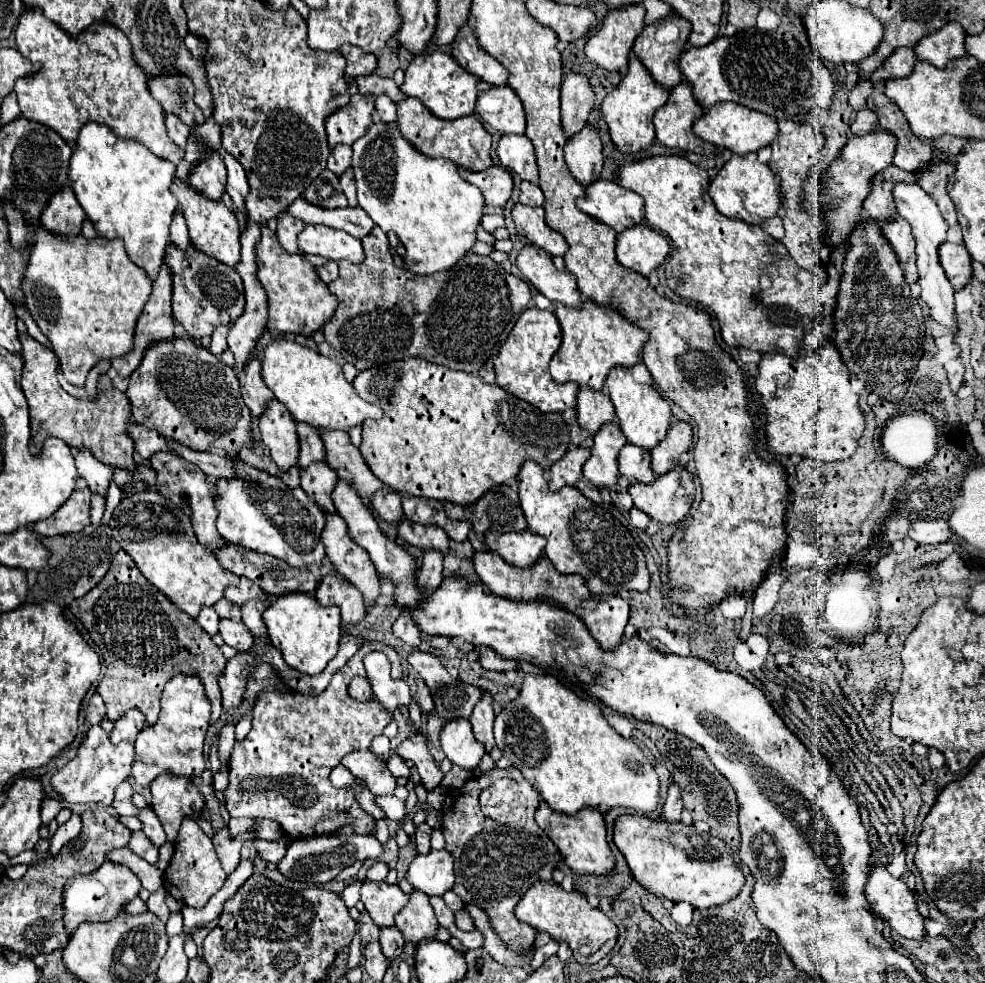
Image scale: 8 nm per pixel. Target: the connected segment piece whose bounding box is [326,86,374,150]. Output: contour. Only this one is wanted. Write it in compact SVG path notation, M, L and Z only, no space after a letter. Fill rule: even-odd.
M352 86L350 104L336 110L326 120L326 134L330 150L338 144L352 146L368 128L372 126L374 116L374 96L364 96Z

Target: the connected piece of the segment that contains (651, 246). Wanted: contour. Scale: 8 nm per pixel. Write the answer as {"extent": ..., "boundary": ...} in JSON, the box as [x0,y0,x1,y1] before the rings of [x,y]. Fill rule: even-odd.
{"extent":[616,224,668,276],"boundary":[[[644,224],[624,230],[616,240],[616,260],[642,276],[658,268],[666,260],[668,250],[666,238]]]}

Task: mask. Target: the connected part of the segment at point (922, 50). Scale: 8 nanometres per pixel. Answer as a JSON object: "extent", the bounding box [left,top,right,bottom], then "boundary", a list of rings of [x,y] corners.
{"extent":[914,22,966,68],"boundary":[[[948,22],[944,28],[932,32],[930,36],[924,36],[914,46],[914,50],[918,60],[930,62],[936,68],[944,68],[948,60],[960,58],[966,54],[964,38],[966,38],[964,28],[958,22]]]}

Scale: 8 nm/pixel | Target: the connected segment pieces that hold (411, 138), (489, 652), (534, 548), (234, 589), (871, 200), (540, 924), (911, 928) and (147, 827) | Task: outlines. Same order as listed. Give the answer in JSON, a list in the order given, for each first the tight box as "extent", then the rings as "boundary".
[{"extent":[398,98,492,172],"boundary":[[[406,98],[398,104],[398,128],[400,128],[400,134],[410,144],[414,144],[414,148],[418,152],[422,152],[424,156],[446,158],[446,160],[454,162],[458,168],[464,168],[468,172],[482,172],[488,166],[492,166],[492,160],[490,160],[492,138],[476,116],[464,116],[464,118],[452,120],[452,122],[436,120],[436,116],[432,116],[428,112],[428,108],[424,108],[424,104],[420,104],[420,100]]]},{"extent":[478,646,518,672],"boundary":[[[482,646],[480,648],[480,660],[478,660],[486,670],[496,670],[496,672],[508,672],[508,670],[516,670],[518,662],[516,660],[506,660],[502,656],[498,656],[492,648]]]},{"extent":[484,530,544,568],"boundary":[[[528,530],[506,534],[486,532],[484,544],[490,548],[490,552],[500,554],[500,558],[516,568],[530,568],[532,564],[536,564],[544,550],[544,538]]]},{"extent":[224,580,276,606],"boundary":[[[240,580],[238,586],[230,586],[226,588],[224,596],[236,604],[236,606],[244,606],[248,604],[248,600],[270,600],[270,604],[276,600],[276,596],[268,596],[262,588],[256,588],[256,584],[252,584],[252,580]]]},{"extent":[862,166,914,222],"boundary":[[[888,166],[884,168],[882,172],[878,172],[874,178],[872,178],[872,190],[868,194],[868,198],[864,200],[862,208],[864,208],[864,214],[878,220],[878,222],[884,222],[886,218],[892,218],[896,212],[894,208],[894,196],[892,196],[892,188],[896,182],[900,180],[908,180],[912,182],[914,180],[914,174],[912,172],[904,172],[896,166]]]},{"extent":[516,882,618,964],"boundary":[[[554,882],[534,884],[534,888],[530,888],[518,902],[516,918],[530,924],[538,932],[546,932],[556,942],[566,942],[578,964],[596,964],[614,948],[618,940],[618,928],[606,914],[592,906],[586,896],[578,894],[576,890],[564,892],[562,886]]]},{"extent":[866,864,926,940],"boundary":[[[872,864],[870,878],[868,878],[868,884],[866,884],[866,898],[870,902],[872,912],[876,916],[880,916],[882,920],[886,920],[892,926],[892,930],[896,930],[900,936],[910,938],[910,940],[924,940],[924,936],[926,936],[924,916],[918,910],[914,892],[906,886],[904,880],[894,878],[882,864]]]},{"extent":[138,808,166,846],"boundary":[[[142,808],[138,812],[138,818],[140,818],[142,830],[150,838],[150,842],[156,844],[156,846],[162,846],[166,842],[166,834],[162,830],[162,824],[160,824],[158,816],[152,812],[152,808]]]}]

